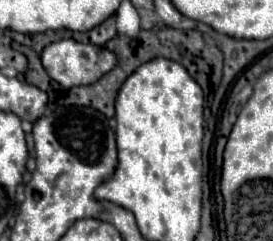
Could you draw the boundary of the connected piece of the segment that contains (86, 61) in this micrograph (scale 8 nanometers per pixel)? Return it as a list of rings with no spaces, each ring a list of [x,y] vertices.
[[[61,39],[61,41],[47,45],[41,51],[41,61],[43,61],[43,67],[49,73],[49,77],[67,89],[75,87],[75,85],[91,85],[101,75],[105,75],[107,71],[111,71],[117,65],[117,57],[109,49],[105,49],[101,45],[85,45],[75,39]]]

